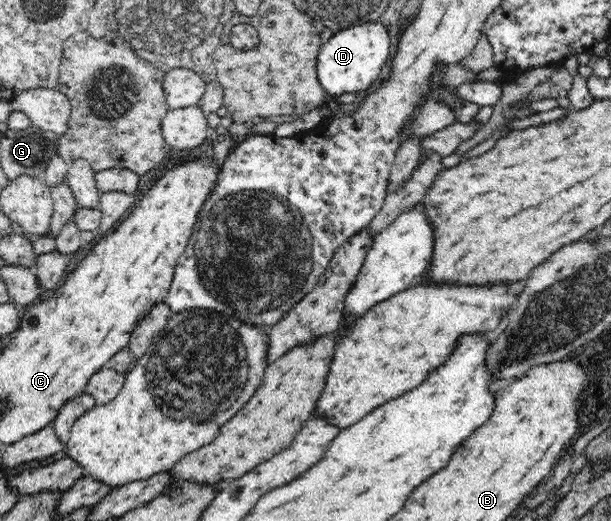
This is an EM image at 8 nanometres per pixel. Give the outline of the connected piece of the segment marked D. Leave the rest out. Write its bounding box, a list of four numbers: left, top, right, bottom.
[316,22,391,98]

